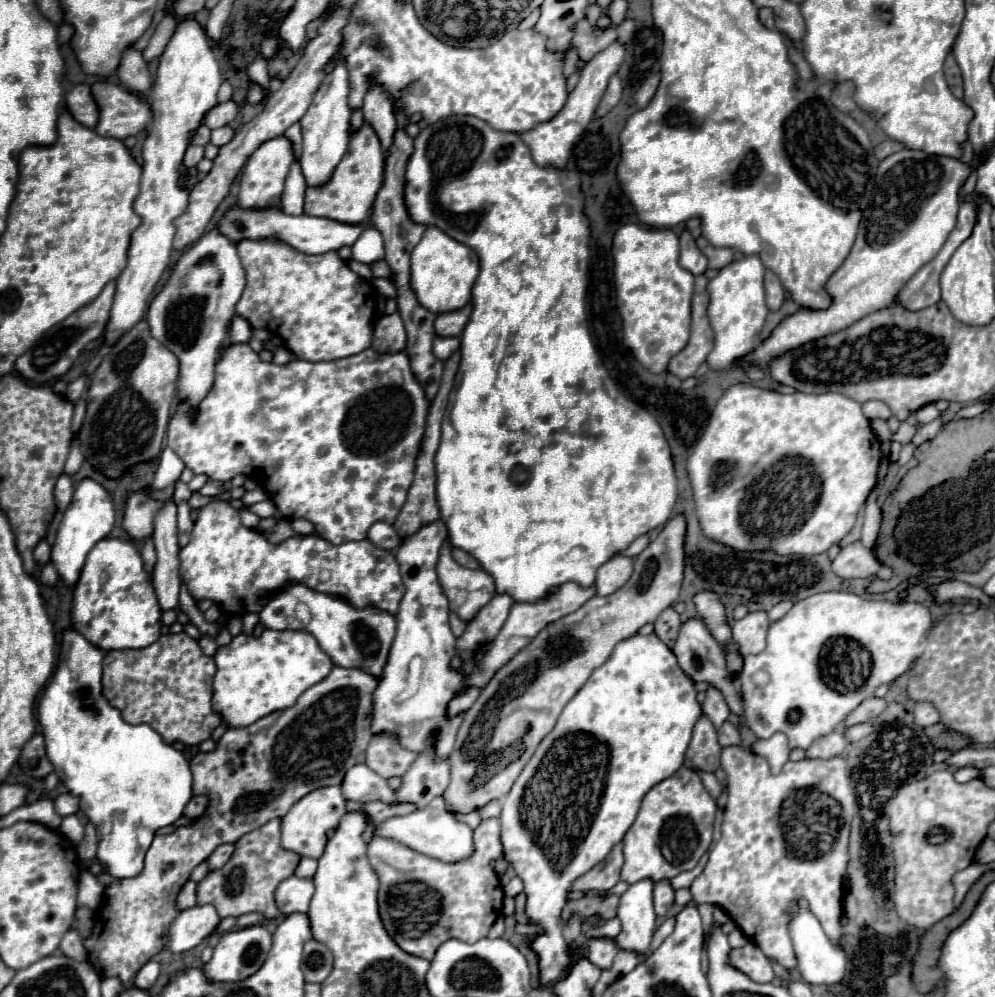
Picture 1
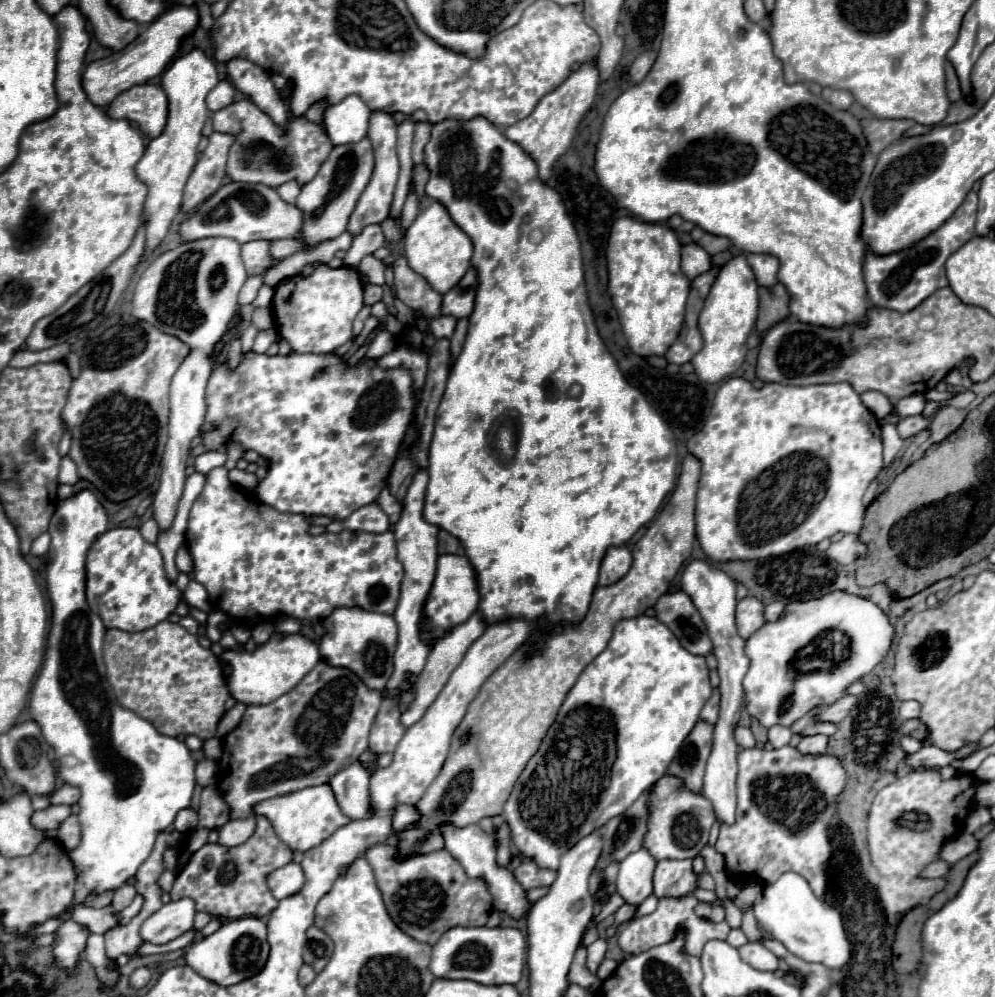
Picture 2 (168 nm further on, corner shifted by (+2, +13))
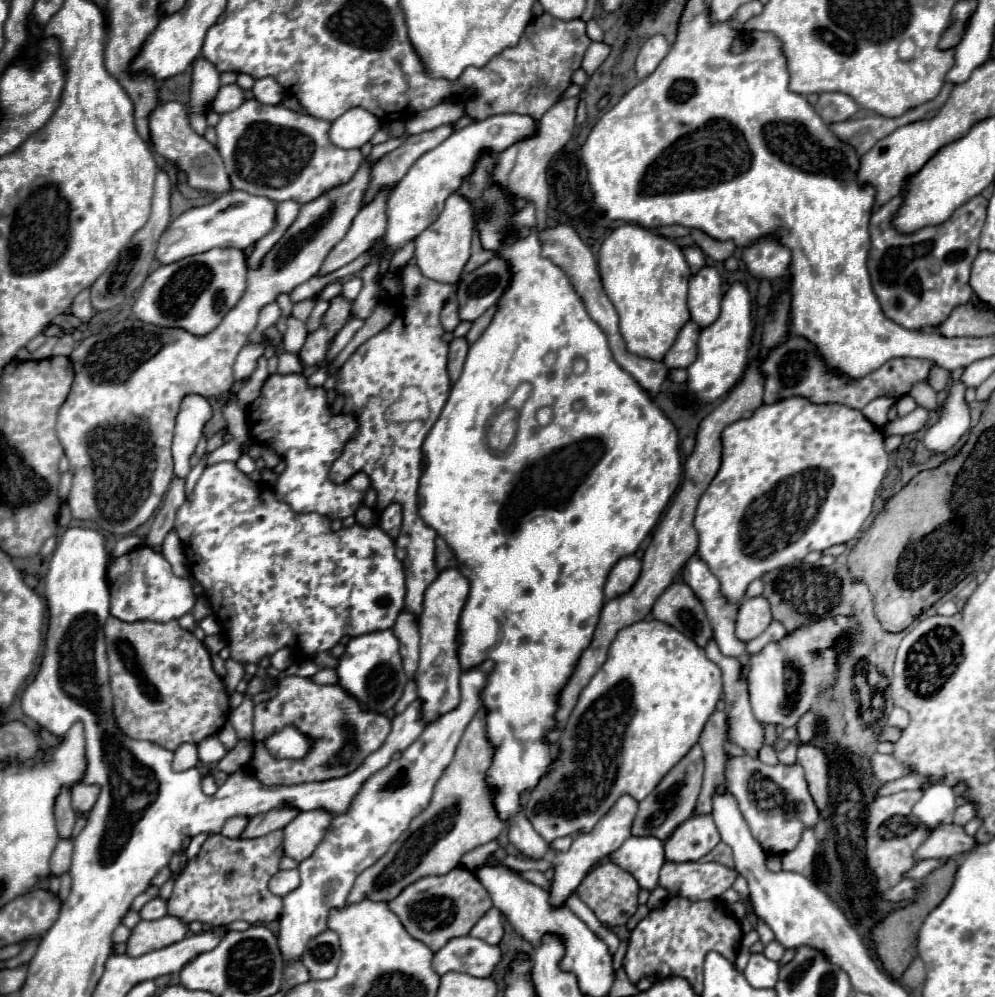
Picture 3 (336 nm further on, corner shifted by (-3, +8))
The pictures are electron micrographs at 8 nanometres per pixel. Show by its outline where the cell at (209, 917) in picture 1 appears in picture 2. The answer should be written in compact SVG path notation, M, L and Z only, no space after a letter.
M181 898L177 902L163 904L157 912L153 912L141 926L139 934L145 942L151 944L167 944L181 934L193 928L195 918L195 902L189 898Z

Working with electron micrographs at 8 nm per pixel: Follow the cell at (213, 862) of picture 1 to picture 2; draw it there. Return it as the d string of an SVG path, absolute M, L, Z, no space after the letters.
M255 816L231 820L231 822L227 822L227 826L223 826L223 830L219 830L219 844L239 846L249 840L249 836L255 832L255 826L257 826Z

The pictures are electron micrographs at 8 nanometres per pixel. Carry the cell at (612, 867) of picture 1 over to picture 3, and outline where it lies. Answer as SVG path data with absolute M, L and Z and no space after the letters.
M694 745L686 753L686 757L680 759L680 763L676 763L676 767L658 783L654 793L650 793L646 799L642 799L638 803L636 819L632 823L632 835L636 835L636 837L652 835L652 837L664 841L682 821L686 821L688 817L694 815L700 787L702 787L702 777L704 777L704 753L702 753L700 745Z

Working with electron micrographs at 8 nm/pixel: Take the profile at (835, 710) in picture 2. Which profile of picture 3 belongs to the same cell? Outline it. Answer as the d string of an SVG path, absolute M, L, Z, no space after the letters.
M808 711L800 721L798 721L798 739L800 743L810 743L818 735L818 715Z

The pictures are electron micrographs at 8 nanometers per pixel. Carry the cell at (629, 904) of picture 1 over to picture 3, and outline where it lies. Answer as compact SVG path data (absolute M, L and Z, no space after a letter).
M628 837L610 857L640 883L640 889L652 891L658 887L658 873L664 865L664 843L660 839Z

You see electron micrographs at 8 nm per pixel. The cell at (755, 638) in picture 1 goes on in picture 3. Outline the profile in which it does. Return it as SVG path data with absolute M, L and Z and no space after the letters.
M752 597L744 599L740 603L738 611L738 623L736 623L736 637L744 643L758 637L772 621L770 605L764 597Z

